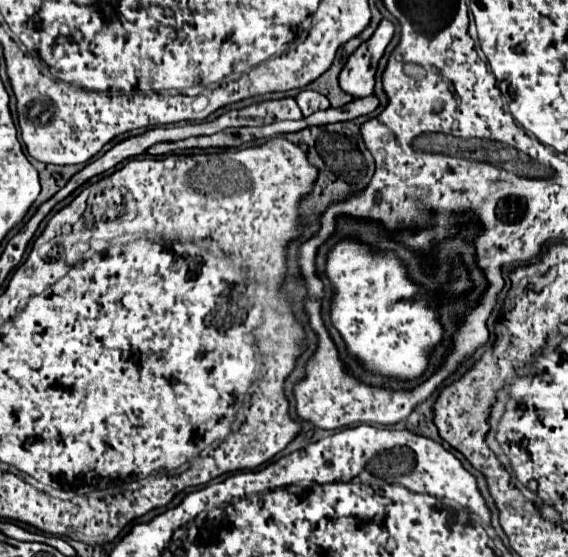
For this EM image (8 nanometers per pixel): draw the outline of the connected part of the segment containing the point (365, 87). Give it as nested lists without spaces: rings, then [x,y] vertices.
[[[381,19],[375,33],[363,41],[351,57],[347,57],[347,65],[343,65],[339,73],[339,87],[353,97],[369,97],[375,85],[377,63],[393,37],[393,23]]]

